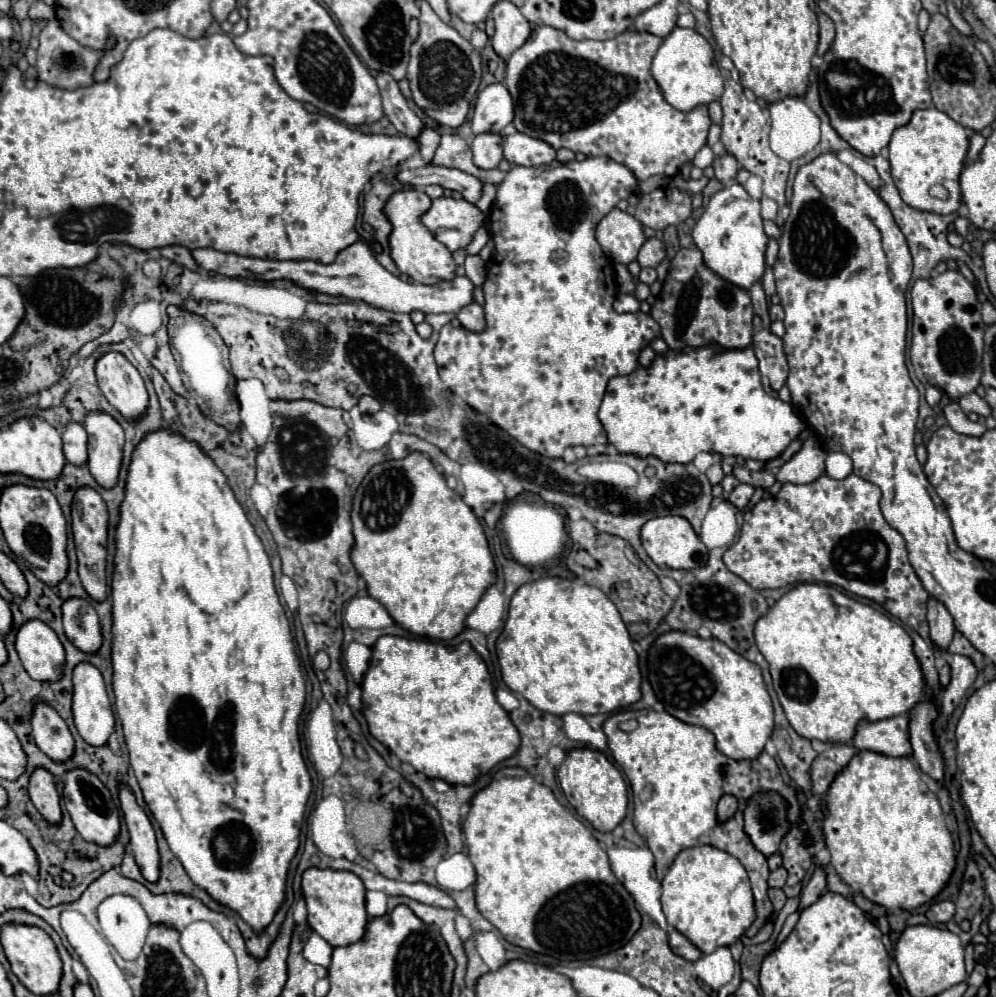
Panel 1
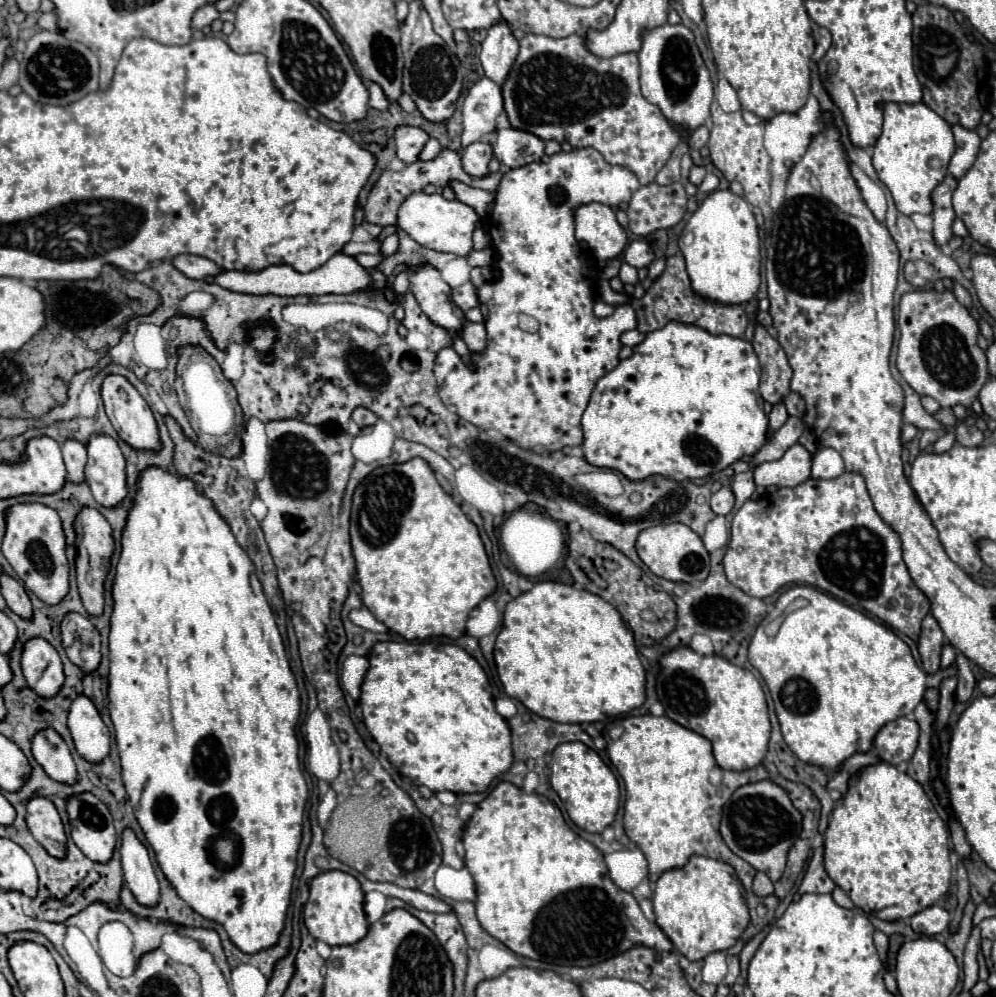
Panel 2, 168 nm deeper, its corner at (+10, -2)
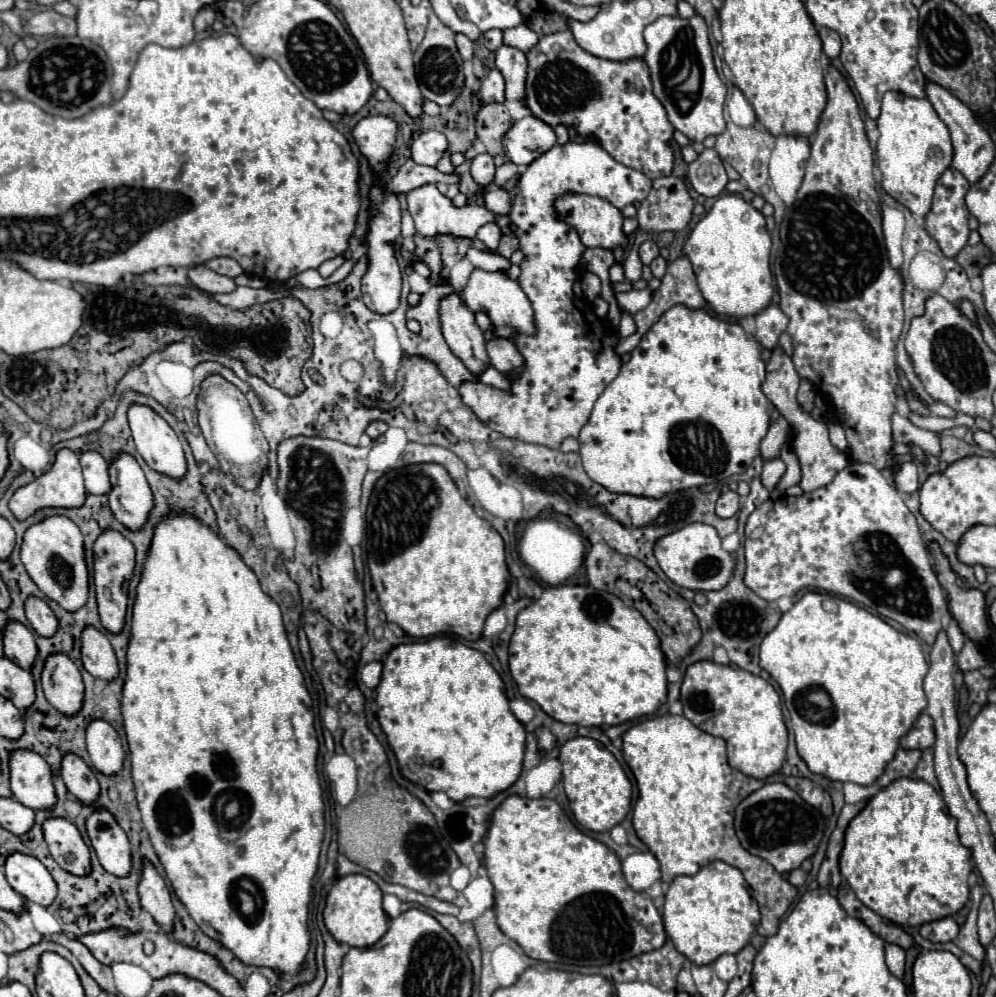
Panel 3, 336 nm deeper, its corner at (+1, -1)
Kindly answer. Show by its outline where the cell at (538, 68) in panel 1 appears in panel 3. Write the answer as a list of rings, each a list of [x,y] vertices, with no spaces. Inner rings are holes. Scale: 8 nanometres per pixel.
[[[570,30],[540,36],[538,44],[528,50],[526,58],[528,58],[528,76],[526,76],[524,104],[536,118],[540,118],[552,128],[558,124],[564,124],[568,128],[572,126],[582,138],[598,140],[598,144],[616,162],[642,170],[652,180],[672,174],[676,154],[670,142],[674,138],[674,126],[670,124],[662,102],[652,92],[650,72],[642,58],[614,62],[614,60],[592,56],[576,44]]]

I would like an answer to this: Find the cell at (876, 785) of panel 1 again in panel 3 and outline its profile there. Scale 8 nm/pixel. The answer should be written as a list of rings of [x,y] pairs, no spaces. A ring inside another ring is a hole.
[[[896,778],[890,786],[872,796],[850,820],[838,866],[842,878],[856,892],[858,900],[898,926],[920,926],[922,922],[952,916],[970,896],[970,850],[960,844],[956,820],[948,814],[942,796],[928,782],[916,778]]]

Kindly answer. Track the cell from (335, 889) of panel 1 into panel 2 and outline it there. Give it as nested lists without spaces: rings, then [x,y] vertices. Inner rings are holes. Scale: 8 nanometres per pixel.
[[[327,871],[317,875],[311,881],[311,895],[305,905],[303,919],[309,933],[331,947],[353,945],[361,941],[369,931],[369,923],[363,911],[363,889],[359,881],[353,875],[343,871]]]

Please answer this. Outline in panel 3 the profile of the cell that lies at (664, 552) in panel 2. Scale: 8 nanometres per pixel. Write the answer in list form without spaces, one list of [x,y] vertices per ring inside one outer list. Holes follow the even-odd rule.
[[[686,524],[684,528],[662,536],[656,544],[654,544],[654,556],[658,560],[658,566],[662,568],[662,572],[678,586],[682,588],[690,588],[690,590],[720,590],[726,586],[726,582],[732,576],[734,570],[734,558],[722,550],[720,546],[720,536],[716,534],[716,530],[708,524]]]

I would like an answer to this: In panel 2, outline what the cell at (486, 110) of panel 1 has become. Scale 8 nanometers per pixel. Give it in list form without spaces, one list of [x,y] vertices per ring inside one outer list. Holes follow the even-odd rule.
[[[481,77],[463,101],[463,141],[461,151],[469,143],[479,141],[485,133],[495,131],[495,119],[503,111],[501,87],[489,77]]]

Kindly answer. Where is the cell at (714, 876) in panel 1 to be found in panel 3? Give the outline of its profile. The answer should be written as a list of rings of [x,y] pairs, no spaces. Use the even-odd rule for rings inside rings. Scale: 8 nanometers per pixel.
[[[720,860],[702,866],[694,876],[674,878],[666,892],[662,918],[676,950],[694,964],[712,964],[722,954],[736,954],[760,924],[758,904],[750,896],[742,872]]]

